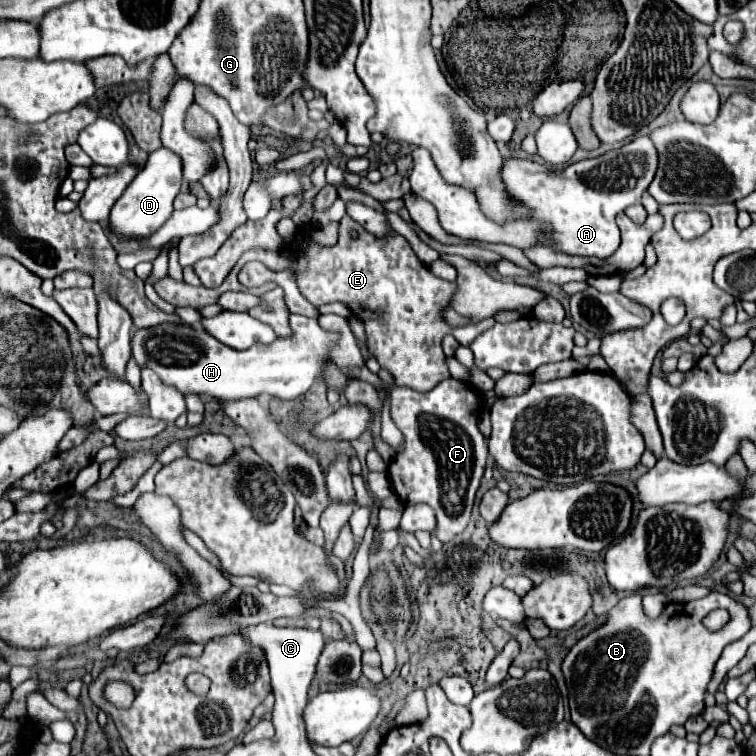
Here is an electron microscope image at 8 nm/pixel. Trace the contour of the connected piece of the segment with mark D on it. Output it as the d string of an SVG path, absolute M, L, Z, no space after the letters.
M158 148L148 156L146 168L142 168L132 184L124 190L124 196L116 200L108 228L114 232L118 242L130 242L130 240L142 240L152 236L172 214L172 202L174 196L180 192L182 186L182 162L174 152L168 152L166 148Z

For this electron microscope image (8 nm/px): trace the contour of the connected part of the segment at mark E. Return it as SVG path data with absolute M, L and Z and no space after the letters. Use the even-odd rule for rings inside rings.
M346 218L340 222L338 242L334 246L322 246L314 242L316 230L318 228L314 224L304 224L296 228L294 240L280 250L252 248L244 252L220 288L190 286L184 280L176 282L170 276L164 276L154 284L154 290L160 298L174 306L204 308L208 304L216 304L220 294L226 290L252 294L264 294L272 290L272 282L260 288L246 288L238 282L240 268L250 260L260 260L270 270L292 268L296 274L296 284L308 302L312 302L316 308L332 302L342 302L358 320L364 322L368 350L378 360L380 368L392 374L398 386L426 392L448 378L450 372L440 346L442 338L446 336L446 322L442 318L442 312L446 308L446 280L434 276L428 266L418 260L408 240L394 230L388 232L384 240L380 240L378 236L372 236L372 232L364 232L356 220ZM352 228L360 234L356 240L352 240L348 234Z

